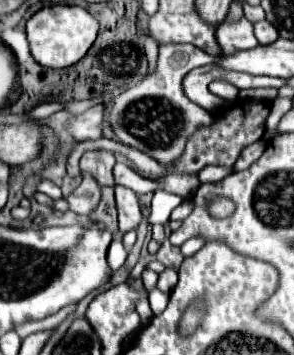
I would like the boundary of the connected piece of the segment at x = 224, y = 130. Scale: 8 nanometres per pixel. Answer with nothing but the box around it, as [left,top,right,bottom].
[67,99,271,179]

